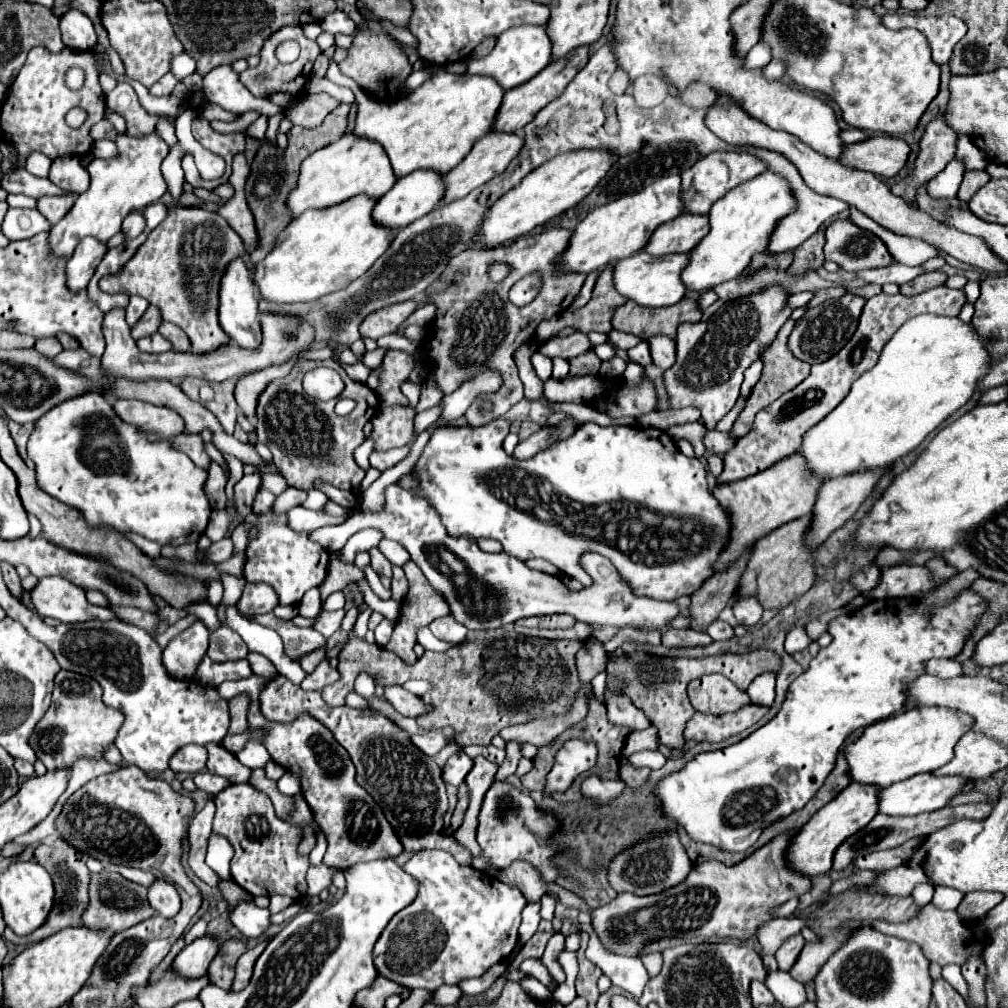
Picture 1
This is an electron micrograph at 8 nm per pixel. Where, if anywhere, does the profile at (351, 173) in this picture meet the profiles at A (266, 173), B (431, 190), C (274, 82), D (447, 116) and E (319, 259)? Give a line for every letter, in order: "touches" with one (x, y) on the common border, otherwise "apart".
A: touches (300, 167)
B: touches (390, 189)
C: apart
D: touches (383, 149)
E: touches (336, 203)

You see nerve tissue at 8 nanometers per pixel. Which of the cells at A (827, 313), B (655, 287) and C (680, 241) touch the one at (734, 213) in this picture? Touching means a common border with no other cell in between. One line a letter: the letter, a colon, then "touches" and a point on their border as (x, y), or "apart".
A: apart
B: touches (682, 271)
C: touches (703, 236)

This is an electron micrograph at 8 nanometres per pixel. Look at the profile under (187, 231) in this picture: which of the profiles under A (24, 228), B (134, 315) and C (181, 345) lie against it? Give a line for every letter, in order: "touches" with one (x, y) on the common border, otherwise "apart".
A: apart
B: touches (141, 297)
C: touches (182, 330)

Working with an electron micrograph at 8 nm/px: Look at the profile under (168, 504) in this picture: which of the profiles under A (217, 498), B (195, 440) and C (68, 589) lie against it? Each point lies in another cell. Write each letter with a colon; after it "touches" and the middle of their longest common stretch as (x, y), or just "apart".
A: touches (205, 494)
B: touches (188, 456)
C: apart

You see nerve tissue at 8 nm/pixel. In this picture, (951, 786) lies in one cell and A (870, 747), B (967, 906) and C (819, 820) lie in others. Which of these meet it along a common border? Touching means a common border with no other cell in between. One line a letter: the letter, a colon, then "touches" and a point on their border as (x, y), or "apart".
A: touches (907, 778)
B: apart
C: touches (878, 801)

